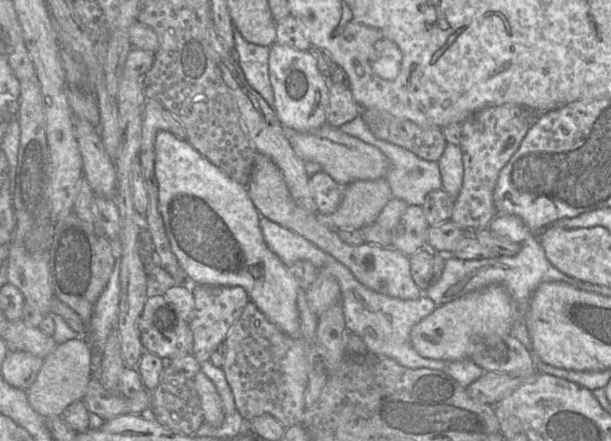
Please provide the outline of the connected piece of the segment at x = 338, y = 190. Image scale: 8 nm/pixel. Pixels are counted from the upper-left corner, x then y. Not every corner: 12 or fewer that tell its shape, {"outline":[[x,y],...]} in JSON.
{"outline":[[320,171],[310,177],[316,211],[332,214],[348,185]]}

